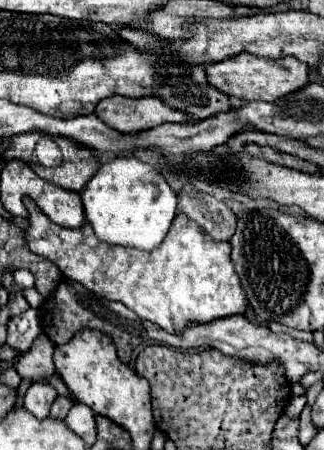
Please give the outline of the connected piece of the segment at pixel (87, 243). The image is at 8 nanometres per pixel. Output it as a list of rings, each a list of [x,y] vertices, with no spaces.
[[[25,198],[29,226],[25,232],[31,252],[55,262],[61,272],[87,290],[117,300],[139,318],[159,324],[167,332],[183,334],[189,324],[209,324],[219,318],[243,314],[247,298],[231,262],[231,244],[213,242],[189,216],[177,214],[161,248],[143,252],[137,248],[103,244],[85,222],[77,230],[53,224],[31,198]]]

